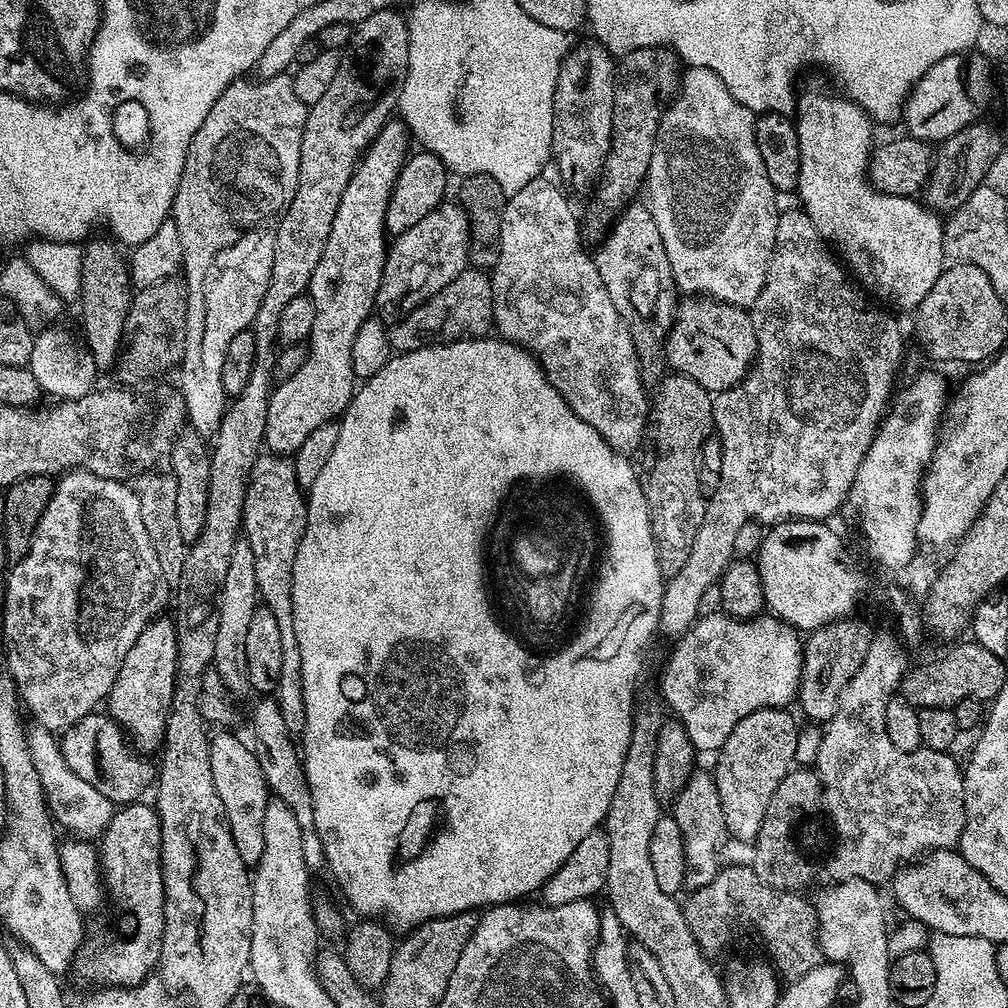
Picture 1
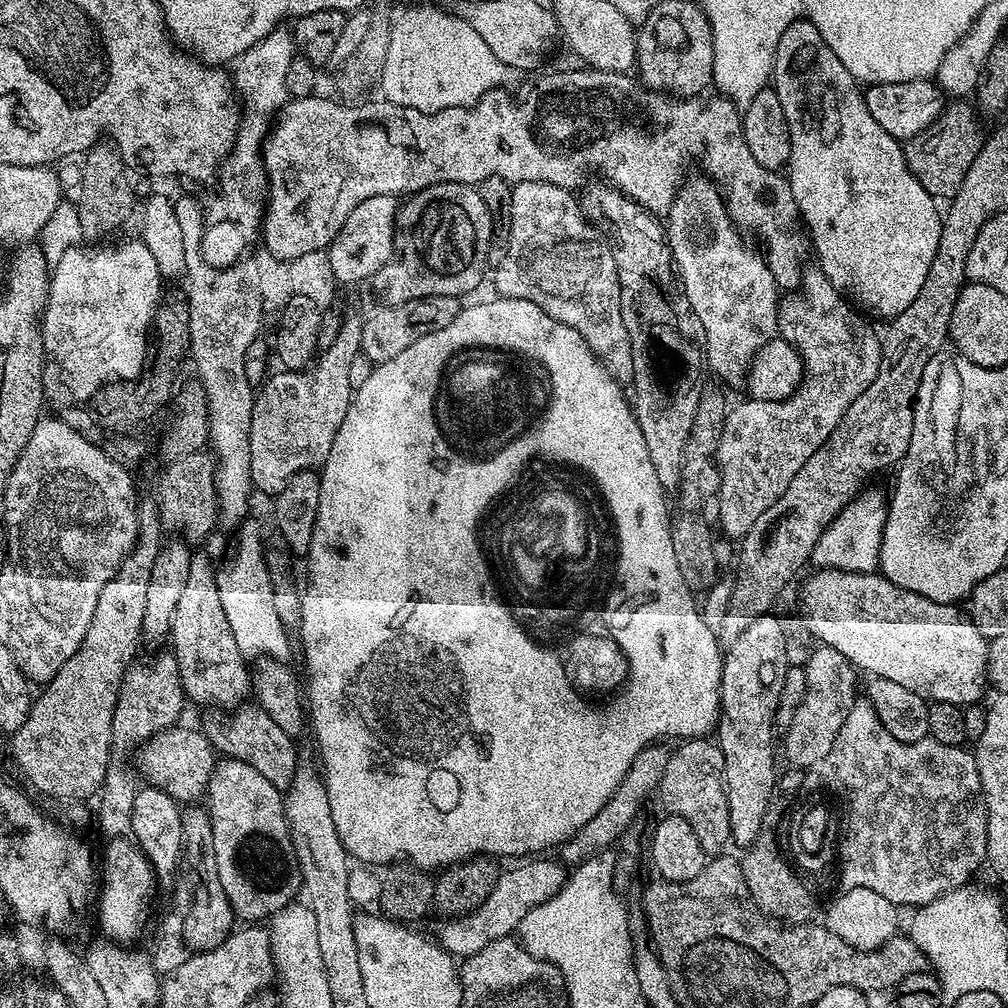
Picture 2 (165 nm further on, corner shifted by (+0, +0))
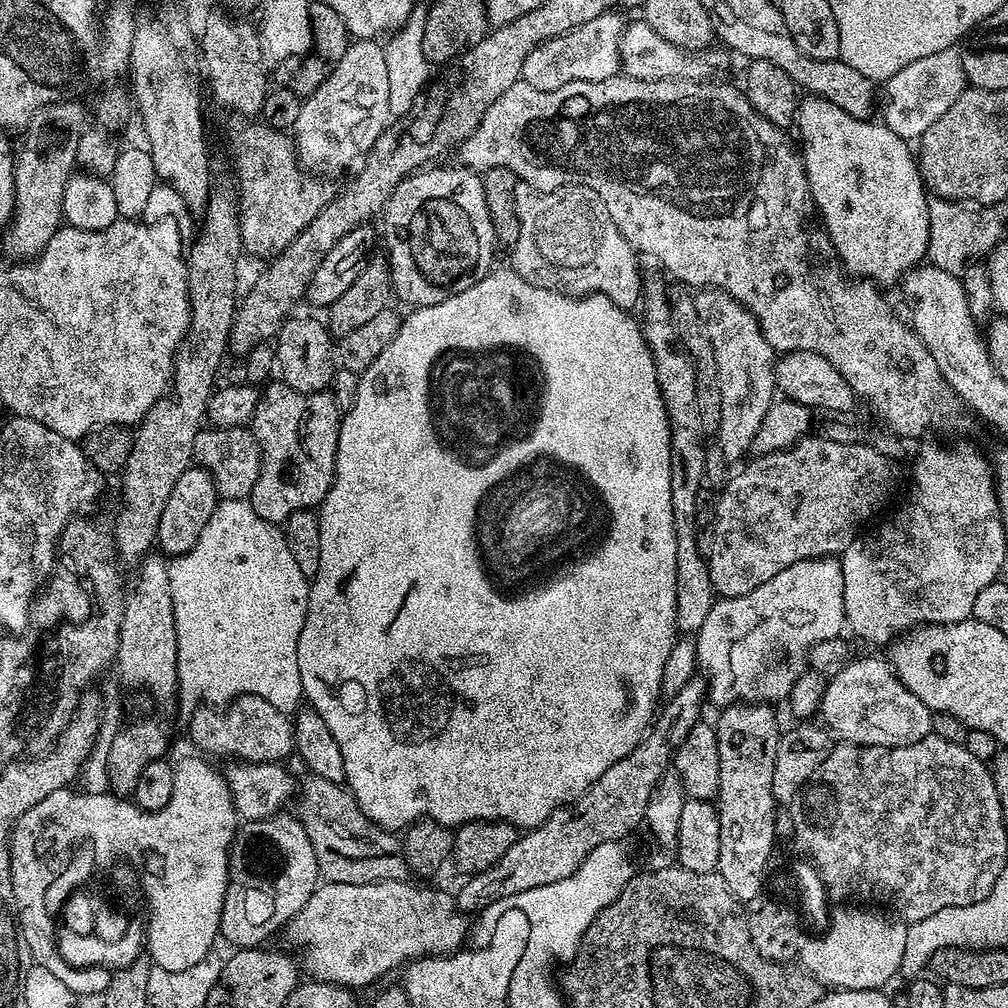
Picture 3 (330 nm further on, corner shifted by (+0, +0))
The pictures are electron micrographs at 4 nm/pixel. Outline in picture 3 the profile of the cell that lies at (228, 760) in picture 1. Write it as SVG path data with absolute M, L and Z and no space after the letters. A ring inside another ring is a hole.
M277 814L265 820L249 820L236 833L232 841L232 851L228 856L228 890L222 918L220 919L220 936L229 940L237 950L242 948L259 948L276 931L283 929L306 906L306 898L314 894L321 879L320 867L310 846L310 838L300 825L295 815Z

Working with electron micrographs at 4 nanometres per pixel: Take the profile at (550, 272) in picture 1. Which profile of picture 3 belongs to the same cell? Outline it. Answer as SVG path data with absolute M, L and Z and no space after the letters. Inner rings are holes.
M517 183L514 190L514 206L518 210L518 242L510 249L511 267L526 282L542 286L542 290L557 292L563 296L605 296L619 308L632 310L642 300L642 279L638 254L626 242L626 238L614 226L602 198L592 188L581 184L567 184L553 192L538 192L528 184Z

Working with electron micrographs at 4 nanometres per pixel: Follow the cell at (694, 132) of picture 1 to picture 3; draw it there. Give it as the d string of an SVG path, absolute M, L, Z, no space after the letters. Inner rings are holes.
M700 290L695 293L694 299L700 325L708 335L708 345L714 354L722 390L722 422L714 436L720 439L721 454L728 460L738 460L747 448L753 447L762 418L766 418L774 403L772 395L778 392L774 349L770 342L766 342L752 311L730 294L719 290Z

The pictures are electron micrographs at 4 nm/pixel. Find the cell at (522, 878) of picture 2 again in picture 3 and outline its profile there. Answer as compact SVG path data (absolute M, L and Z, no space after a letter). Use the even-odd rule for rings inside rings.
M379 880L373 884L321 883L306 898L306 906L287 924L288 940L296 948L304 948L307 975L324 984L342 984L359 990L387 974L391 968L399 969L405 962L415 962L425 956L442 956L461 951L468 936L469 917L456 906L456 897L450 891L419 888L408 880Z

